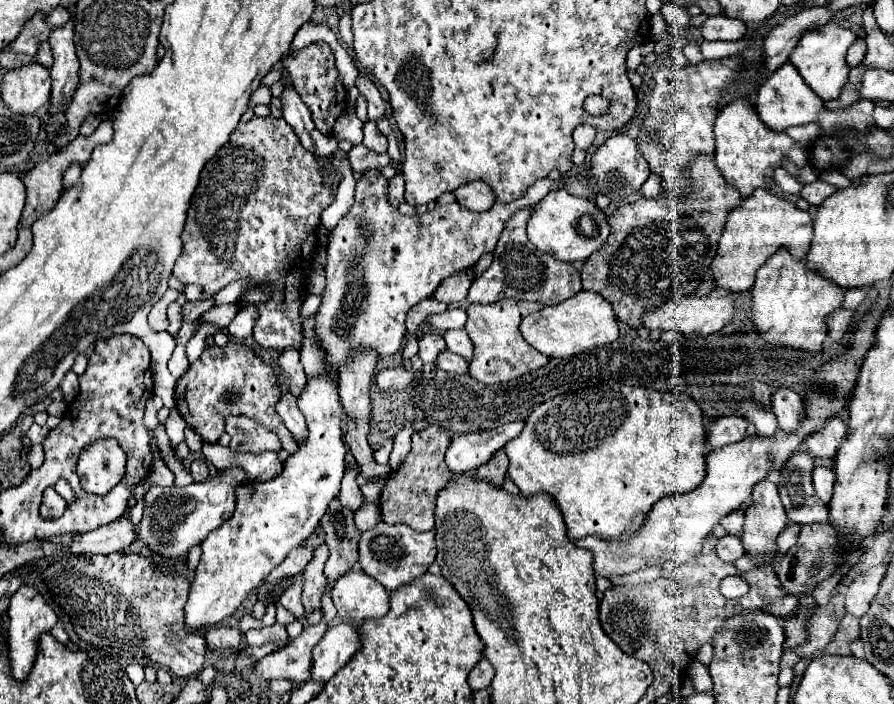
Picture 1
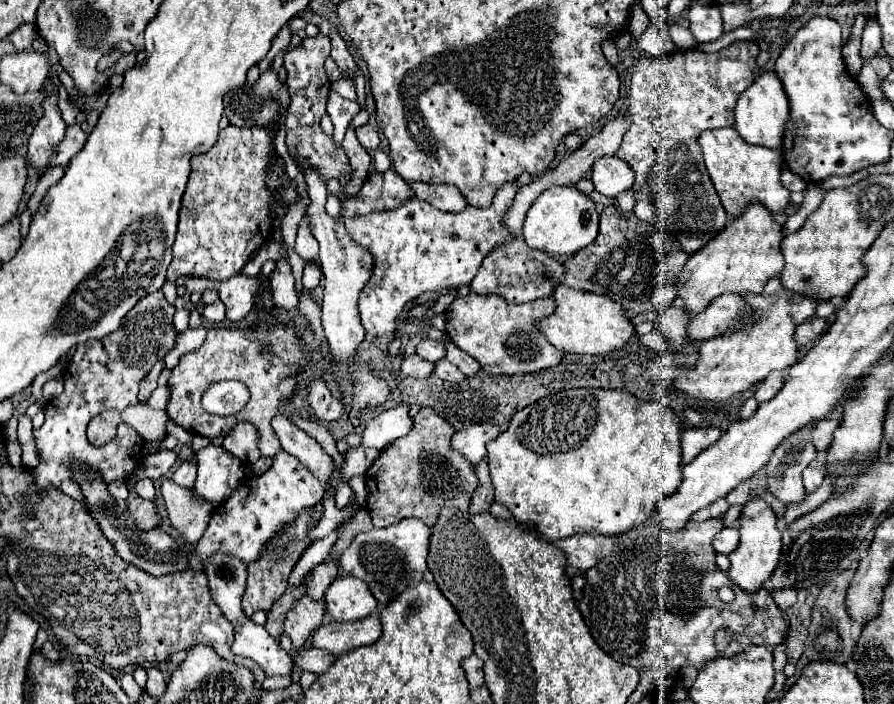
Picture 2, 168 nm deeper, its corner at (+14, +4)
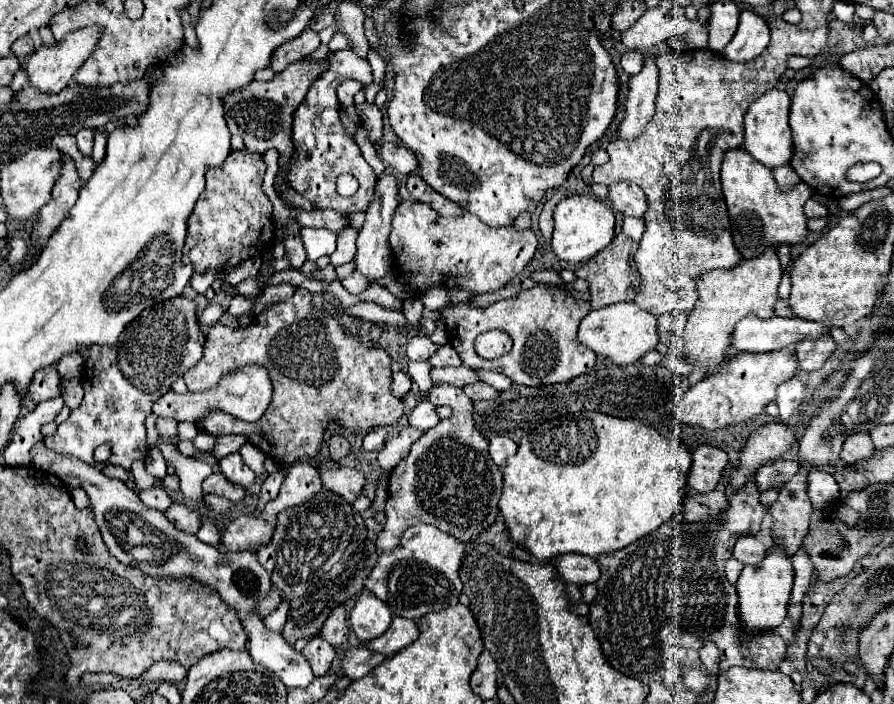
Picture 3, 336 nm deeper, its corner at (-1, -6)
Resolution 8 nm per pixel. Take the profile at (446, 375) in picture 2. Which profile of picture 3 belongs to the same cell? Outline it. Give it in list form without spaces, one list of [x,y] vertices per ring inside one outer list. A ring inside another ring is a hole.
[[[476,382],[472,386],[464,386],[464,392],[470,400],[488,400],[488,398],[496,398],[500,392],[494,390],[492,386],[484,384],[484,382]]]

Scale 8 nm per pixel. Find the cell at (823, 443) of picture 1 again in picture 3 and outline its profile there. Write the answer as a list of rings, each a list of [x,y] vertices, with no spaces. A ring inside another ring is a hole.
[[[858,432],[858,434],[850,434],[846,438],[842,452],[840,452],[840,458],[846,464],[854,464],[854,462],[870,458],[874,452],[876,452],[876,448],[874,448],[870,436],[866,432]]]

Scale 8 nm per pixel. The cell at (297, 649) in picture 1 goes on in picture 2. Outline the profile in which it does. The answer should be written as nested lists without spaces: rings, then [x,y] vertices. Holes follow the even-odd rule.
[[[303,648],[301,652],[293,652],[293,660],[295,660],[295,668],[309,670],[315,674],[323,674],[333,662],[335,662],[335,654],[323,652],[321,648]]]

